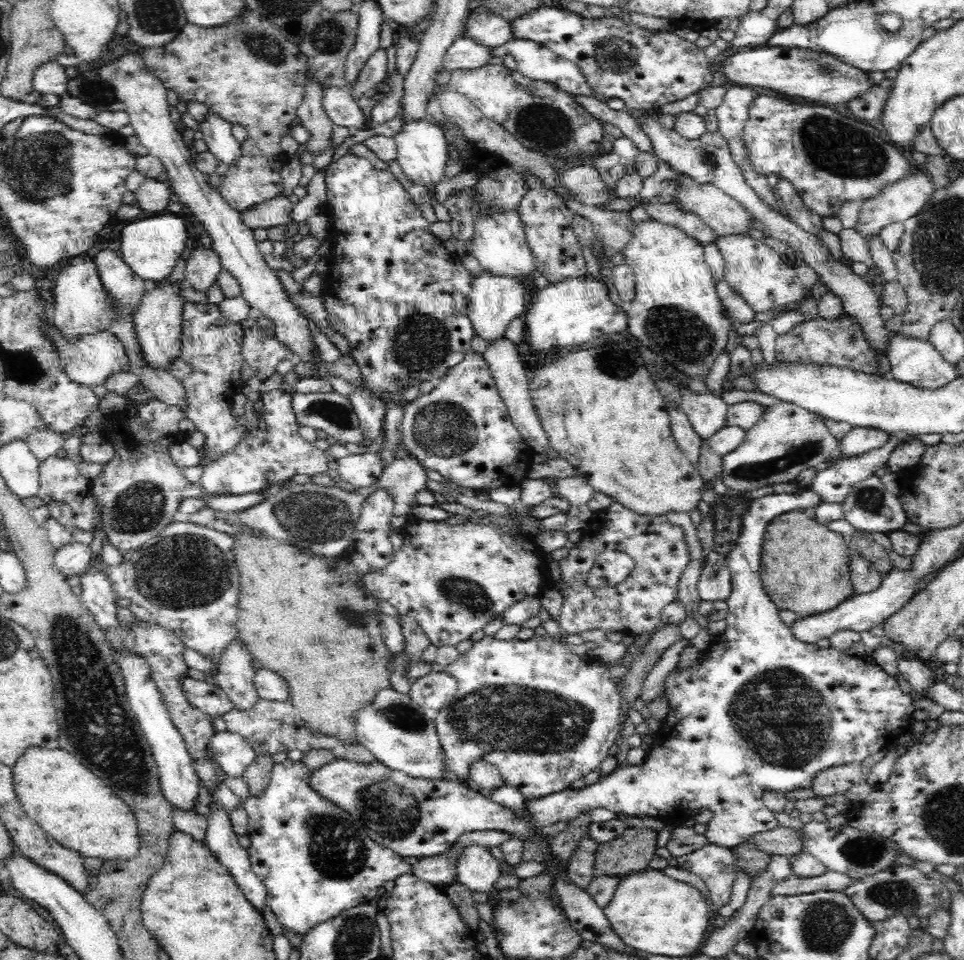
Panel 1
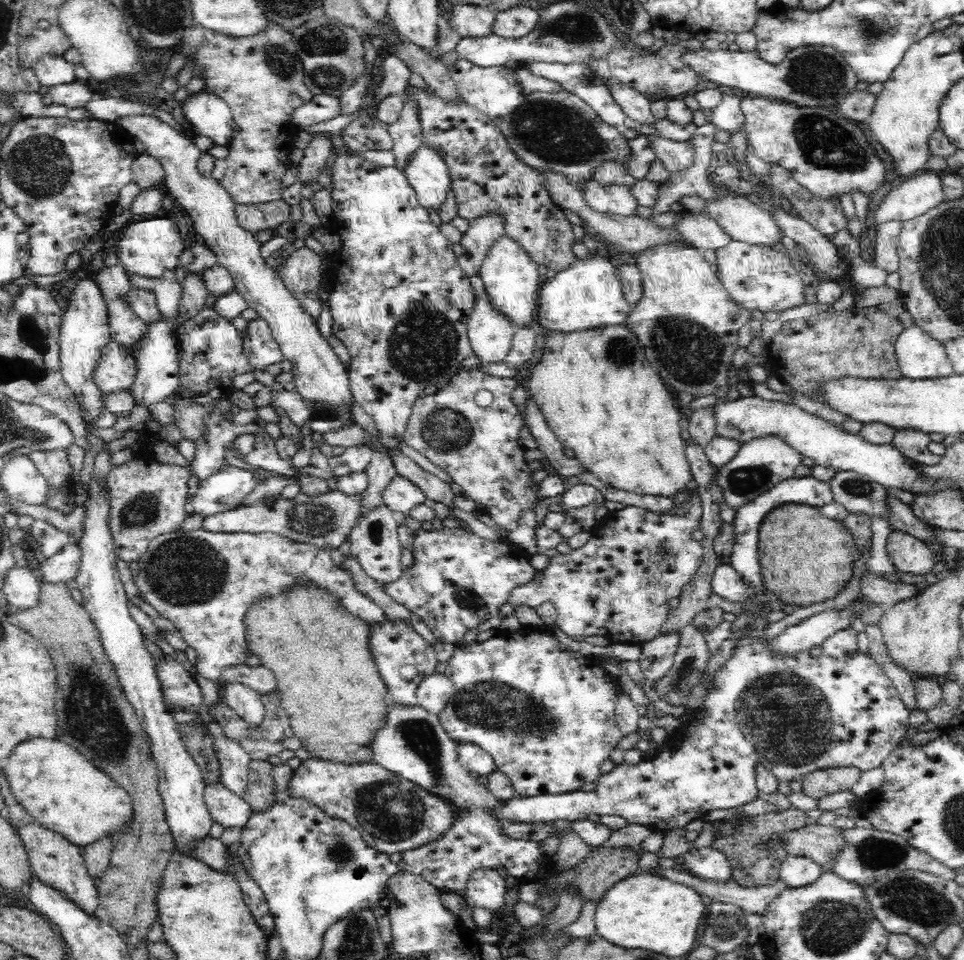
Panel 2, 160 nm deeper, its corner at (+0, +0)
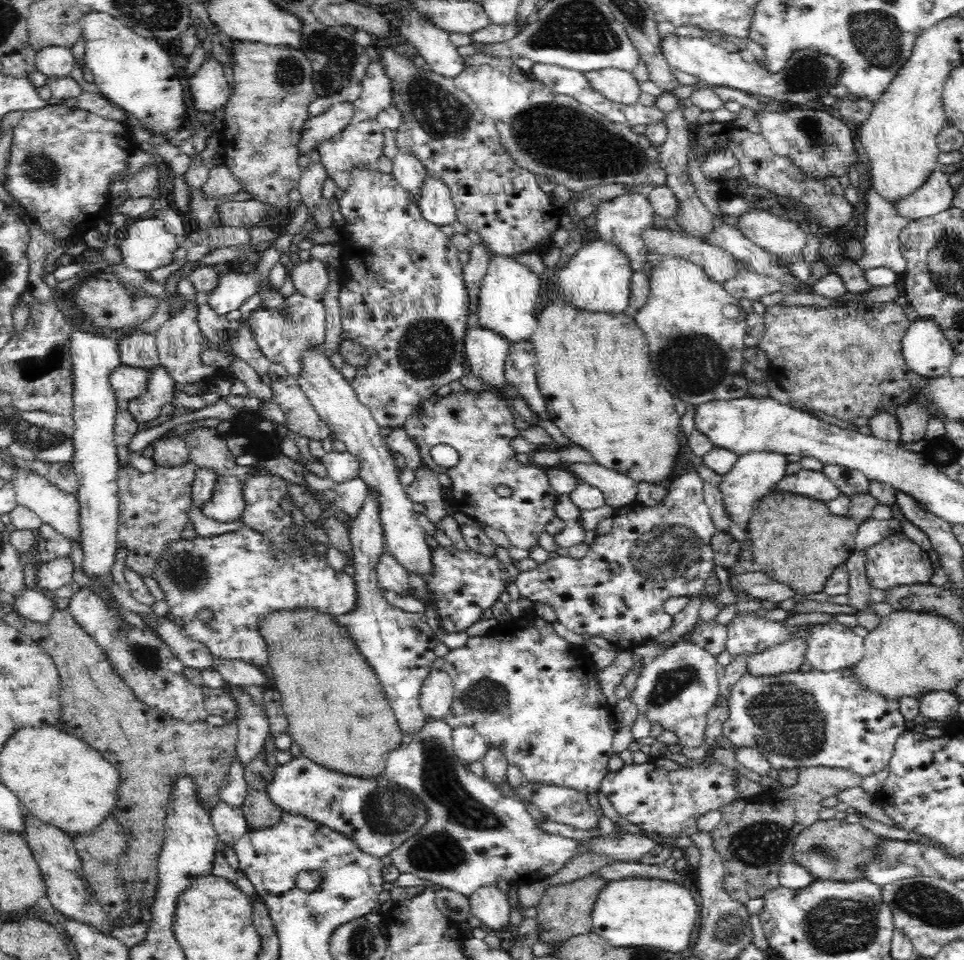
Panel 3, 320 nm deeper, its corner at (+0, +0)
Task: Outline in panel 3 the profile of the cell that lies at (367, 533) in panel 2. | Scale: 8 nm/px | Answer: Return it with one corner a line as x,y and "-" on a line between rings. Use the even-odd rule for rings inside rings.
384,544
382,556
376,564
376,577
382,590
392,591
398,595
409,596
408,571
390,554

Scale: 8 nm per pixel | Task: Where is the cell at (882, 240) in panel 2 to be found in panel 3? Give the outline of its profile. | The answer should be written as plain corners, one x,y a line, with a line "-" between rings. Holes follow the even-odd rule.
869,187
864,194
864,202
866,202
865,219
866,233
863,238
864,255
858,258
856,265
865,271
880,271
882,269
890,269
898,274
902,274
905,269
905,259
901,254
901,246
899,234
908,226
911,220
901,217
893,208
893,203
882,198
873,187

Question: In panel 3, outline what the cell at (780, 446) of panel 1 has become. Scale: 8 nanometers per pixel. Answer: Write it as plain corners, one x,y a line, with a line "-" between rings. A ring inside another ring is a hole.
752,451
737,458
734,467
721,477
721,494
729,518
738,528
747,531
752,513
759,500
782,480
787,473
788,459
775,451

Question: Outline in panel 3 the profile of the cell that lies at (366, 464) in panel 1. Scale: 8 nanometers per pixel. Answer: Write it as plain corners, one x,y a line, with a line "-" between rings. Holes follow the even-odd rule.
356,477
353,480
336,484
334,490
336,492
335,506
348,514
348,524
352,528
360,508
367,502
370,489
362,478

